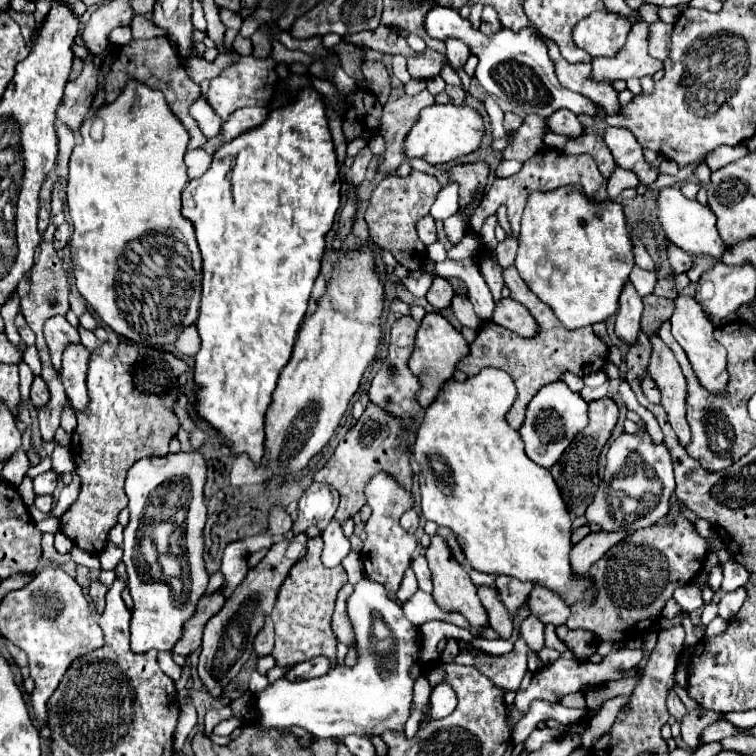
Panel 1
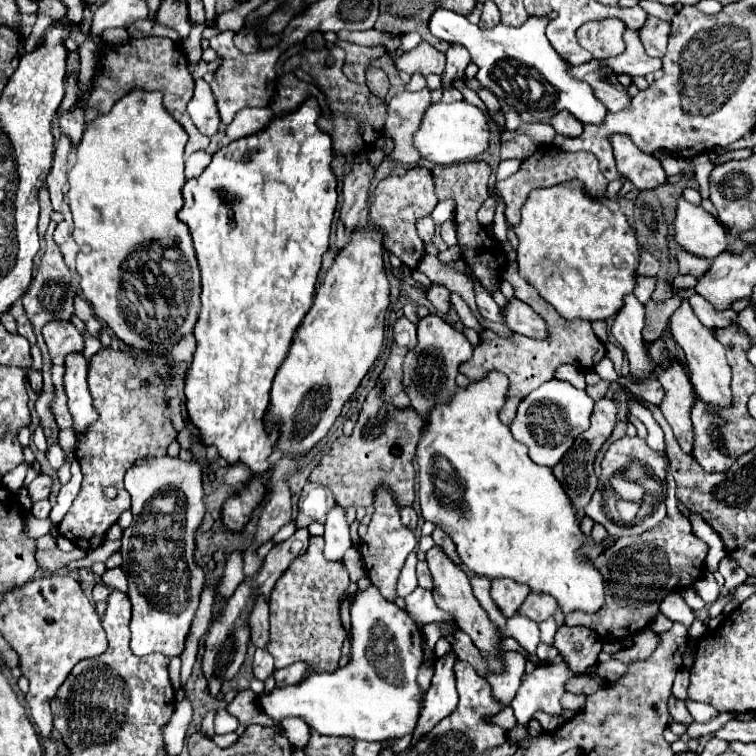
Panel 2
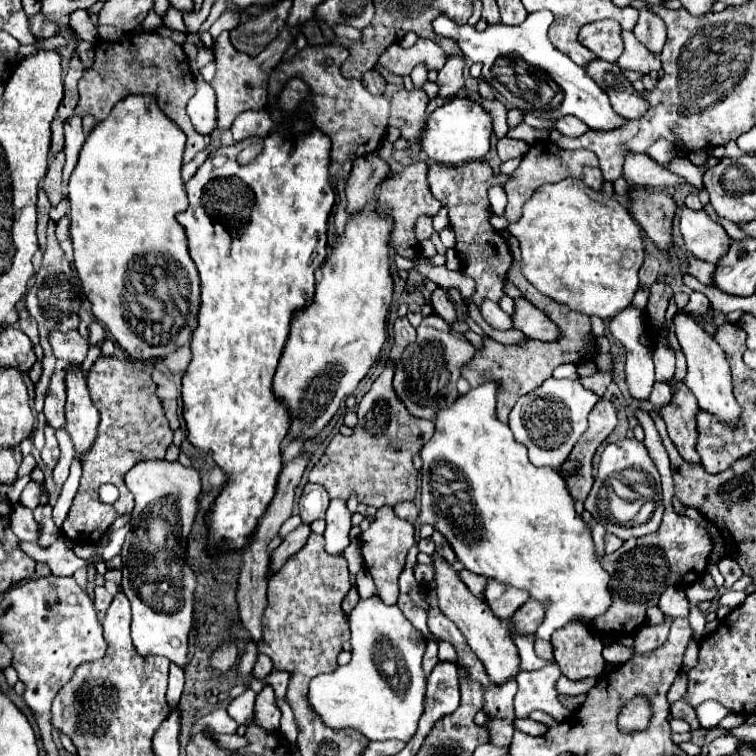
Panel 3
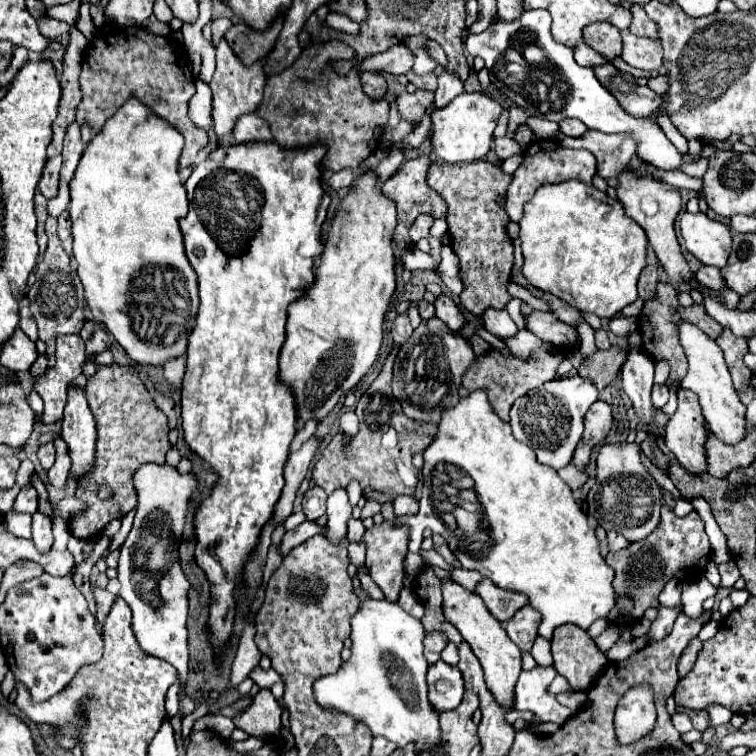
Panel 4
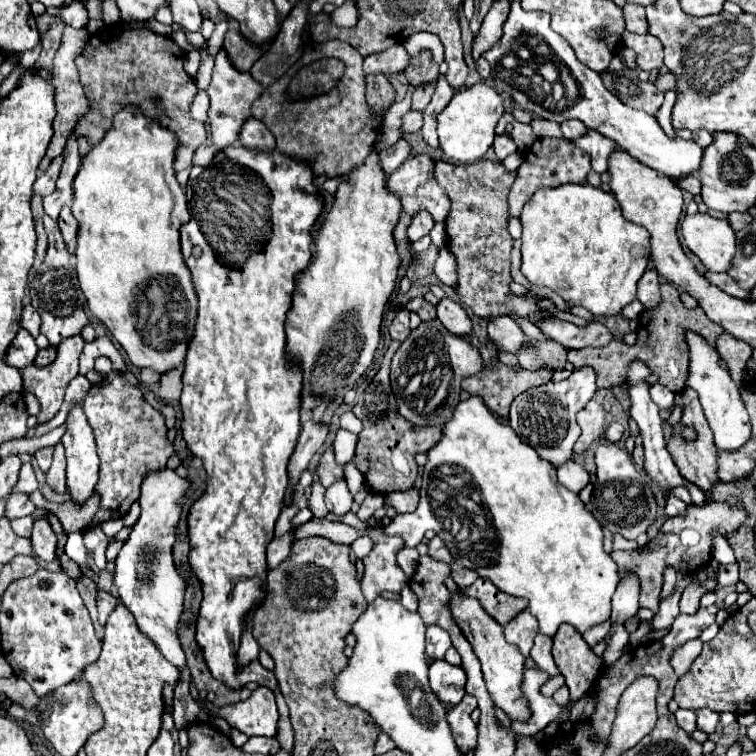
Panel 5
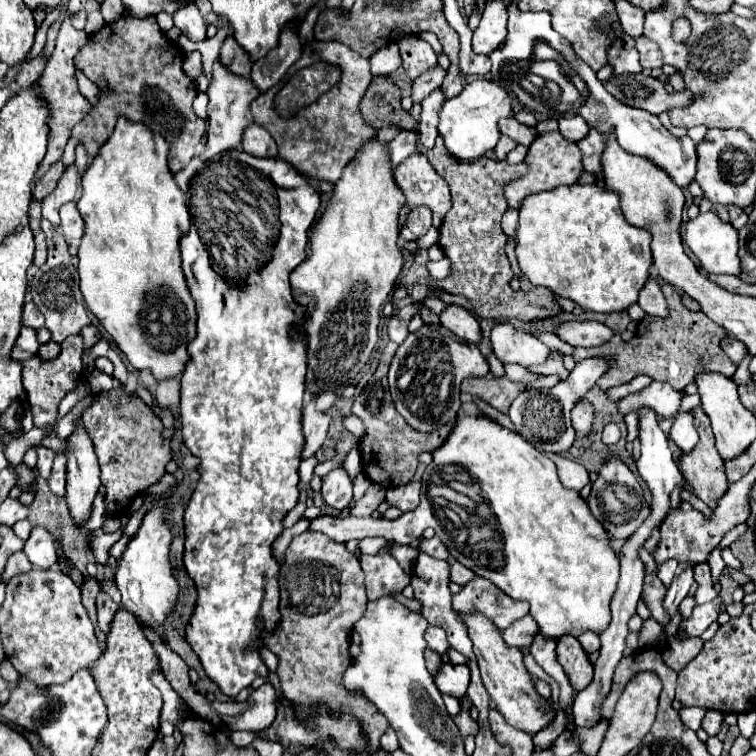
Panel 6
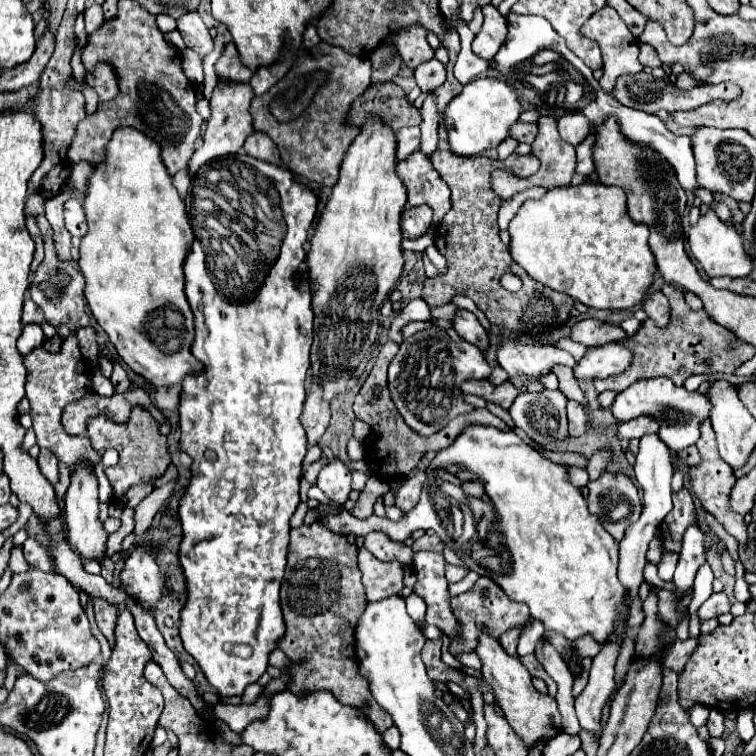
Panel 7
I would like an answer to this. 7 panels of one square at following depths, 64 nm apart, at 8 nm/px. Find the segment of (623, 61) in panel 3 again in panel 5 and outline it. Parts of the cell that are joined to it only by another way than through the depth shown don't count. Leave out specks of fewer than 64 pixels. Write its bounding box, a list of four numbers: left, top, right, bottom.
[621,30,662,72]

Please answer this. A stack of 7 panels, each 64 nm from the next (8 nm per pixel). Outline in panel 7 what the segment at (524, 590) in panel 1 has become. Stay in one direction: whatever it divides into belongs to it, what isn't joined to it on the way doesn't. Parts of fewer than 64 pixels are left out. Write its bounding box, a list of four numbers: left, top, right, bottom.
[450,576,530,656]

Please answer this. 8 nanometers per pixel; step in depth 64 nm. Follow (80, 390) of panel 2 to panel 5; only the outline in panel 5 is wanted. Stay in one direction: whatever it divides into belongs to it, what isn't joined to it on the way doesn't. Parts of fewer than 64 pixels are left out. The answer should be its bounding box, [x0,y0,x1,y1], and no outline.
[62,404,98,502]

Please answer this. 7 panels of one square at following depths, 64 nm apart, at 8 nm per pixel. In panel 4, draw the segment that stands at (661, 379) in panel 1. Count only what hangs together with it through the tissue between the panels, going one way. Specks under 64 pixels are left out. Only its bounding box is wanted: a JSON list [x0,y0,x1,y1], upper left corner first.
[666,390,706,474]

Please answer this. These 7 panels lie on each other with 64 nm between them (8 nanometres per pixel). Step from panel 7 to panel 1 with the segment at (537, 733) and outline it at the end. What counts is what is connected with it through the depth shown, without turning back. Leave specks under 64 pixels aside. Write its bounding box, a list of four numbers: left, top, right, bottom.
[426,534,488,636]

